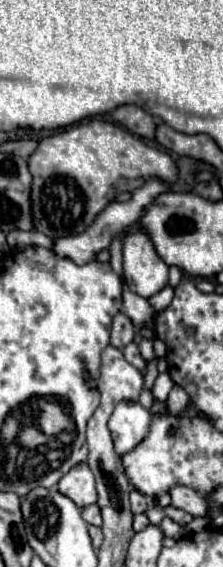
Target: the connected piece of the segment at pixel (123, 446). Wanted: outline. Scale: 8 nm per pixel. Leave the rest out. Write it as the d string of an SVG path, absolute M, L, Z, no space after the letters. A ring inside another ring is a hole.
M119 403L109 419L109 431L117 455L125 455L135 449L149 431L151 413L139 403Z

